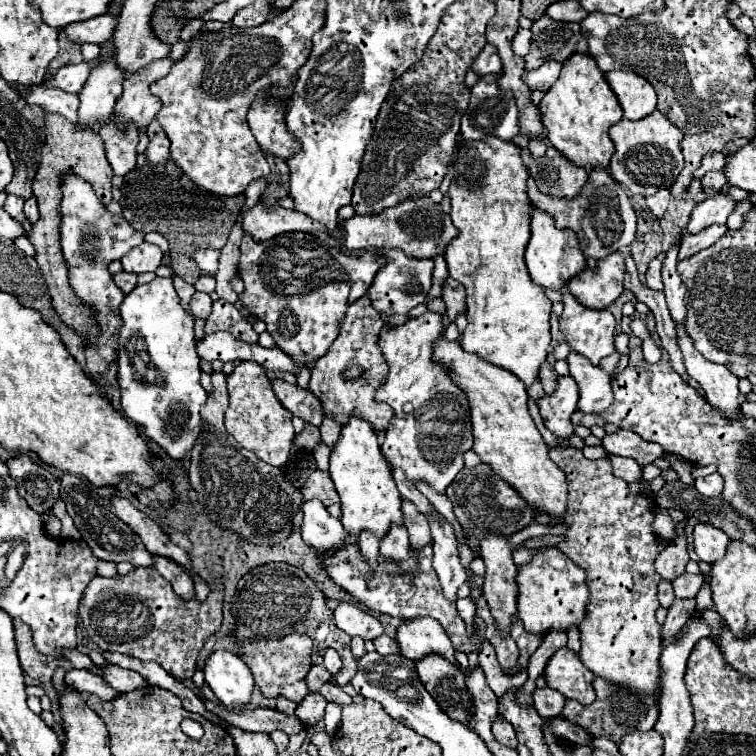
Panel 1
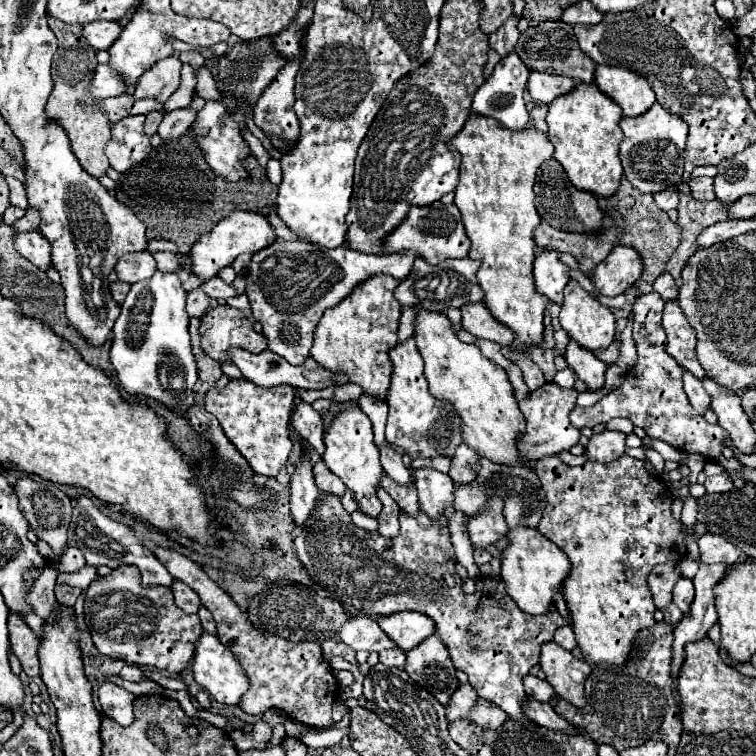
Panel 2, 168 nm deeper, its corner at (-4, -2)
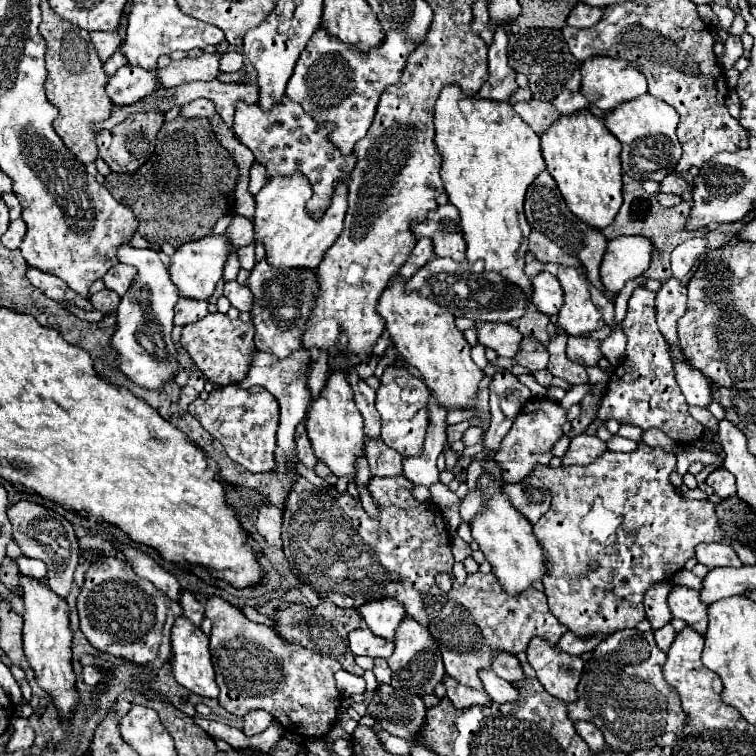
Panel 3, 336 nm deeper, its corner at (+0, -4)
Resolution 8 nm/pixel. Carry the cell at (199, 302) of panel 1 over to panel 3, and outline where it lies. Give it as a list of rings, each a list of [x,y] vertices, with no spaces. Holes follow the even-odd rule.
[[[179,299],[175,305],[175,325],[189,325],[195,323],[199,319],[203,319],[207,315],[207,301],[193,301],[193,299]]]

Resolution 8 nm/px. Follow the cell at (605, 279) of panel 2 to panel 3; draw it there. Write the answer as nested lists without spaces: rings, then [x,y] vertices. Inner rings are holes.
[[[615,237],[607,243],[601,281],[609,293],[619,293],[629,279],[643,275],[651,263],[653,243],[647,237]]]

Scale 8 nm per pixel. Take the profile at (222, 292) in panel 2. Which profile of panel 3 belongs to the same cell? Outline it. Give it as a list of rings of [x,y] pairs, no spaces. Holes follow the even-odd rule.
[[[227,281],[223,287],[223,295],[231,301],[233,307],[237,307],[239,311],[245,311],[245,313],[249,313],[255,303],[255,297],[251,295],[249,287],[241,285],[237,281]]]

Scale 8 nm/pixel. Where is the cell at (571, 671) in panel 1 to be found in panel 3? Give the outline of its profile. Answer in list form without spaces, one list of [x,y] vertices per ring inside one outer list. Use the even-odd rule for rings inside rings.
[[[533,637],[525,653],[529,665],[535,669],[537,679],[549,695],[565,703],[577,699],[577,685],[583,673],[581,657],[573,657],[541,637]]]

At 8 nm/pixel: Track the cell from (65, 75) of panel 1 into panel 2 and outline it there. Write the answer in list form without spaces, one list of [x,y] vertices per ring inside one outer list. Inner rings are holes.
[[[97,65],[87,93],[91,93],[91,97],[95,97],[95,99],[123,95],[123,93],[127,93],[127,87],[119,79],[121,77],[113,69],[109,69],[107,65]]]

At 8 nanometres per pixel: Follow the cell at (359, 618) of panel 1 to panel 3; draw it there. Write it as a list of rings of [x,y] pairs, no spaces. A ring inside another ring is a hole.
[[[355,629],[349,635],[349,649],[353,655],[369,655],[387,659],[393,653],[393,641],[373,635],[369,629]]]

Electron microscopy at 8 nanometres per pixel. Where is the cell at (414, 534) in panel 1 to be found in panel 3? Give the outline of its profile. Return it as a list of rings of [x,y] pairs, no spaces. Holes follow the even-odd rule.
[[[365,439],[365,455],[369,459],[373,477],[395,477],[403,473],[401,469],[403,457],[395,449],[385,447],[381,441],[371,443],[371,439]]]

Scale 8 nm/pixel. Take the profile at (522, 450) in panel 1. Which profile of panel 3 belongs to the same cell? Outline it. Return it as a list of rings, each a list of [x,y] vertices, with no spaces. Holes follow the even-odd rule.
[[[395,275],[387,289],[381,293],[377,313],[385,321],[385,331],[395,343],[399,355],[423,373],[429,393],[439,403],[443,403],[449,409],[457,405],[475,405],[475,393],[479,381],[483,379],[483,371],[473,363],[469,355],[471,347],[465,341],[463,333],[455,327],[455,317],[449,311],[445,311],[445,307],[419,295],[417,291],[407,293],[405,285],[407,279]]]

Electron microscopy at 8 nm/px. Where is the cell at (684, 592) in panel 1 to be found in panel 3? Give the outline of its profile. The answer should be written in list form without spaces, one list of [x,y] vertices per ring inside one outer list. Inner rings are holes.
[[[675,587],[669,593],[669,609],[673,617],[683,619],[697,633],[707,631],[707,605],[699,599],[699,593],[689,587]]]

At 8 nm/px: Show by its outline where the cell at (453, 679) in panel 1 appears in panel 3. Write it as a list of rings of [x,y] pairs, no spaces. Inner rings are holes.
[[[407,615],[407,619],[403,619],[403,623],[395,629],[393,643],[395,643],[395,651],[387,659],[387,663],[393,671],[391,685],[395,689],[411,691],[415,695],[429,695],[433,691],[433,687],[437,683],[441,683],[441,679],[445,675],[443,661],[441,661],[441,655],[439,655],[439,647],[435,643],[435,639],[431,637],[429,629],[423,627],[421,623],[417,623],[415,619],[411,619],[411,615]]]

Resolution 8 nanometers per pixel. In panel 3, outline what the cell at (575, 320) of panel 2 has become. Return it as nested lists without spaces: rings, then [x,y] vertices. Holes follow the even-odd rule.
[[[559,267],[557,279],[563,287],[565,303],[559,311],[559,323],[569,335],[583,335],[605,325],[599,309],[591,303],[587,275],[575,267]]]

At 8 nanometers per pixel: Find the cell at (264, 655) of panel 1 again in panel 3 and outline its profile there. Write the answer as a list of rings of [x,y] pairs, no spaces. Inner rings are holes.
[[[211,597],[207,599],[205,605],[205,617],[213,621],[213,631],[209,637],[209,653],[213,659],[213,669],[215,669],[215,681],[219,685],[219,705],[227,709],[229,713],[243,717],[253,709],[265,709],[269,711],[287,731],[299,731],[293,733],[297,737],[325,737],[331,727],[337,723],[339,717],[339,705],[341,705],[341,693],[335,687],[335,671],[341,669],[339,661],[313,653],[301,645],[287,643],[281,639],[273,629],[253,623],[247,619],[241,609],[231,607],[227,601],[221,597]]]

